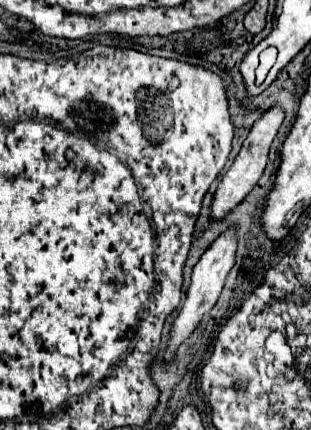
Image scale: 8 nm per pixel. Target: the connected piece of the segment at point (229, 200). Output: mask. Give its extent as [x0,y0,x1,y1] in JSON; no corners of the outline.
[211,105,285,219]

